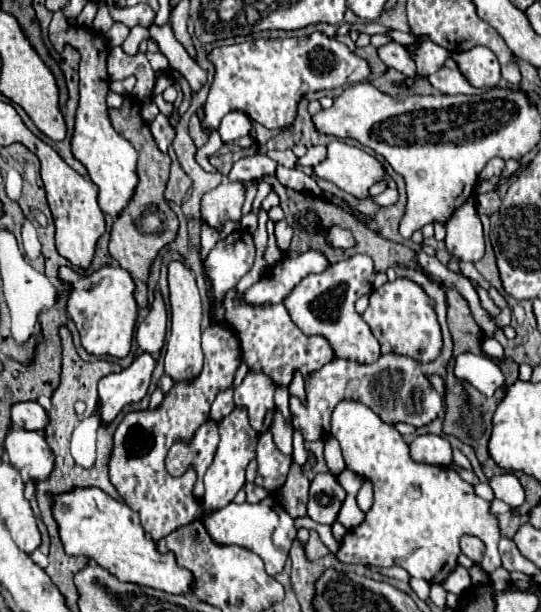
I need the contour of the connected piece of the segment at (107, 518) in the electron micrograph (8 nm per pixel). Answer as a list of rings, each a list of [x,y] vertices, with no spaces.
[[[73,488],[63,494],[49,494],[53,518],[59,526],[59,540],[67,554],[93,558],[101,568],[109,570],[123,582],[151,586],[169,594],[187,594],[191,588],[191,572],[177,566],[173,554],[161,554],[155,542],[145,536],[139,514],[125,502],[117,502],[101,488]]]

